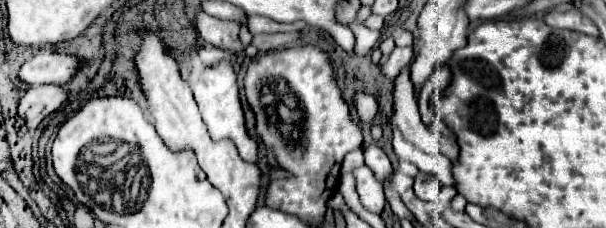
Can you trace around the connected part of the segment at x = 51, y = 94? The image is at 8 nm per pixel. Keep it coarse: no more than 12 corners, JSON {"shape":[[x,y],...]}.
{"shape":[[62,85],[28,87],[18,113],[30,131],[68,101]]}

